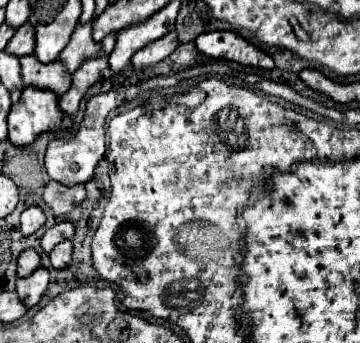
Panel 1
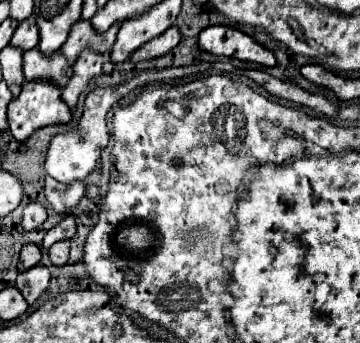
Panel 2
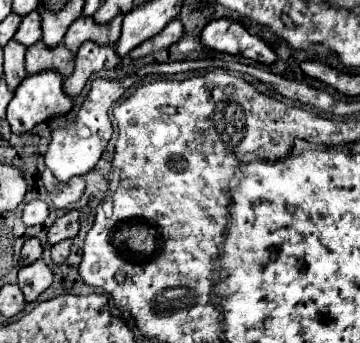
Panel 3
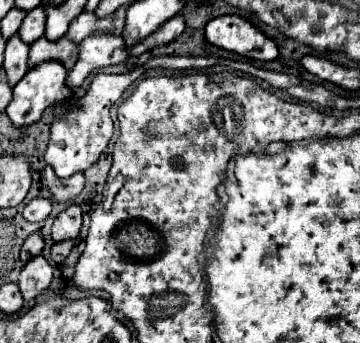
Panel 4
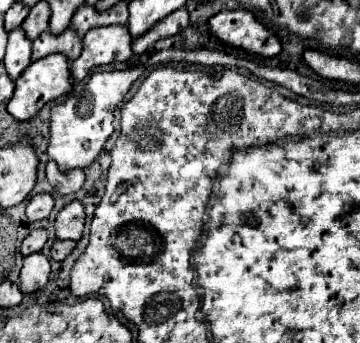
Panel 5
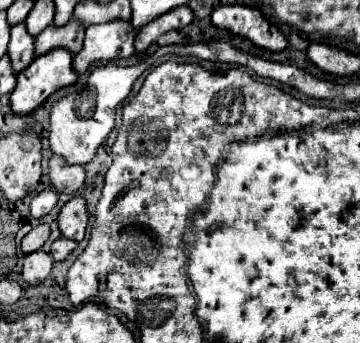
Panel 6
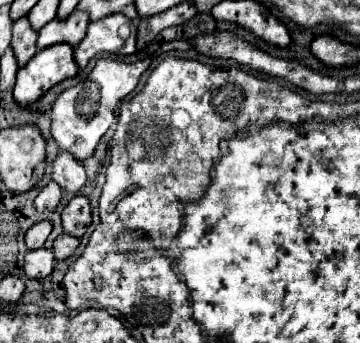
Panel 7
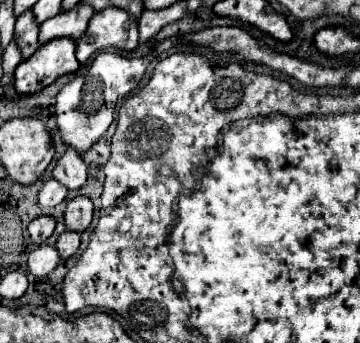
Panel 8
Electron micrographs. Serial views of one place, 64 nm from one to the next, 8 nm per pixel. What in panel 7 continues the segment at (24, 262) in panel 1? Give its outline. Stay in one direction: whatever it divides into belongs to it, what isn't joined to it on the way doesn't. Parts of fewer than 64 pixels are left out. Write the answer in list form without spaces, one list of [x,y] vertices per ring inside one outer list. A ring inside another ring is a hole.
[[[48,220],[32,224],[30,230],[26,232],[26,246],[32,250],[40,248],[46,242],[46,238],[50,236],[50,232],[52,232],[52,222],[48,222]]]

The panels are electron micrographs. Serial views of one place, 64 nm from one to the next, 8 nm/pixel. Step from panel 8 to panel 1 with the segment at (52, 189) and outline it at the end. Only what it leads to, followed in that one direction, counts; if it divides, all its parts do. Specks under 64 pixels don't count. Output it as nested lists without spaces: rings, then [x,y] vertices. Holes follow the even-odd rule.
[[[28,206],[22,212],[20,222],[22,222],[22,234],[30,236],[30,234],[34,234],[46,222],[46,216],[44,216],[44,212],[42,212],[40,206]]]

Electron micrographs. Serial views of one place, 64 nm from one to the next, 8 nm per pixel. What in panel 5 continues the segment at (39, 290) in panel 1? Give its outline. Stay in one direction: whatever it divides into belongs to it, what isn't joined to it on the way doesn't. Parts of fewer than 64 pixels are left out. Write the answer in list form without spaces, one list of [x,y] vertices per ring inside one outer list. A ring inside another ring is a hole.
[[[38,252],[24,258],[24,266],[20,272],[20,290],[24,294],[32,294],[34,290],[42,288],[50,276],[50,260]]]

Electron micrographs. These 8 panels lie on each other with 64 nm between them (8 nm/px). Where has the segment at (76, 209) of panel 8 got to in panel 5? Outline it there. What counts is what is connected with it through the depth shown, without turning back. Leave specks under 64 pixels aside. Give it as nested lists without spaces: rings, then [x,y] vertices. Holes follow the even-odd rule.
[[[72,200],[70,204],[66,204],[56,218],[56,234],[60,240],[80,240],[82,238],[82,230],[84,230],[84,206],[78,200]]]

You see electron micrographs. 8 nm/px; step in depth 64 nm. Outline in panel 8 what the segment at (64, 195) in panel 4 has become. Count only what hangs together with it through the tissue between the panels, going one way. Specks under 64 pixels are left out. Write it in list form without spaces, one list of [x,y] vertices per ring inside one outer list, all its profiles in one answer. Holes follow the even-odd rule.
[[[68,148],[56,162],[52,176],[60,180],[68,190],[78,190],[86,182],[86,164],[74,148]]]

